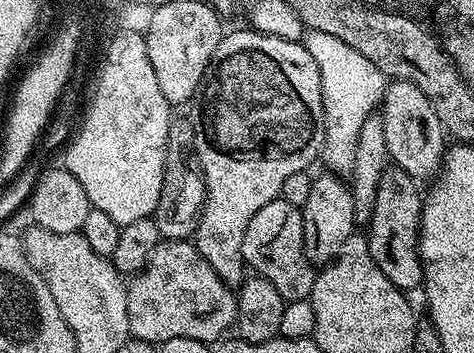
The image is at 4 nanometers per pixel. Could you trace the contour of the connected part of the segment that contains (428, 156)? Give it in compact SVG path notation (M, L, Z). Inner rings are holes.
M393 80L386 85L385 95L381 97L379 116L383 120L390 163L403 168L403 172L415 180L436 179L443 166L447 135L439 116L435 116L435 108L431 108L431 100L427 100L415 84Z

